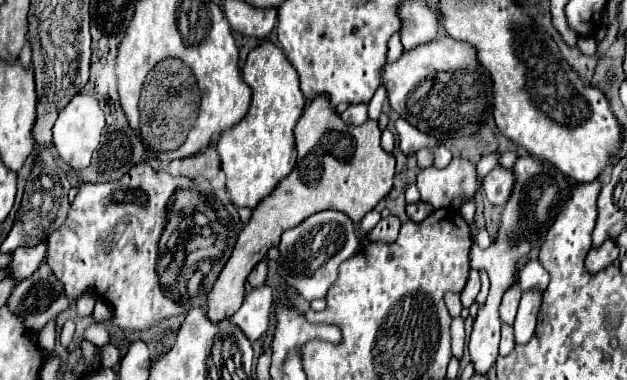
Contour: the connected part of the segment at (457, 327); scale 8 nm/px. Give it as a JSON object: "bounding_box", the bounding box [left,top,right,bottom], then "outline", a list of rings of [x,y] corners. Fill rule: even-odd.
{"bounding_box":[452,317,464,359],"outline":[[[454,317],[452,319],[452,355],[460,359],[462,349],[464,349],[464,319]]]}

